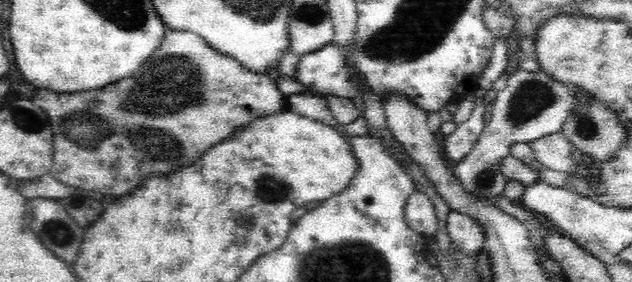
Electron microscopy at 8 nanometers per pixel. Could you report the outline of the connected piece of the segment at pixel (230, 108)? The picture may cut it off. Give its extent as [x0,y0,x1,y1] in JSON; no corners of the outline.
[30,27,288,197]

